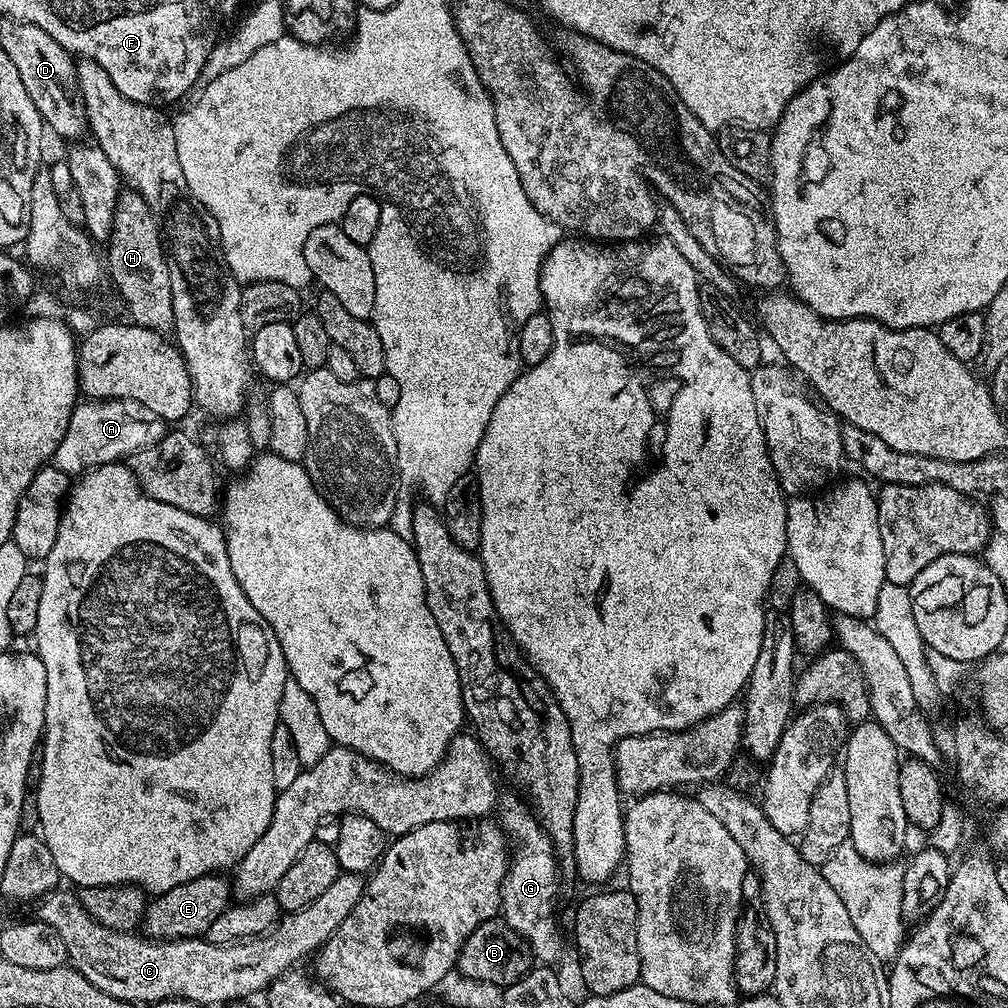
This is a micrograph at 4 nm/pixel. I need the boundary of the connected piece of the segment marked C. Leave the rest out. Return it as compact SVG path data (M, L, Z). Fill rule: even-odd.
M340 872L334 878L334 882L330 882L330 887L322 894L318 894L314 902L310 902L310 906L283 915L276 921L276 925L264 935L254 936L250 940L238 940L235 944L212 944L206 938L157 940L144 934L135 936L132 933L135 931L132 930L107 928L94 922L94 918L86 914L86 910L80 904L80 897L75 891L53 890L41 896L38 900L38 905L40 905L38 919L51 926L58 934L58 938L62 938L66 946L68 964L80 972L82 978L86 978L86 982L90 982L98 990L119 1000L128 1000L134 1006L140 1006L140 1004L155 1006L159 1000L175 999L196 1001L201 1006L208 1006L208 1004L220 1004L228 1000L246 998L254 995L255 992L263 993L273 980L277 980L291 969L288 968L291 964L296 964L302 956L312 951L315 953L323 948L324 943L338 930L338 926L346 922L358 898L362 898L365 883L363 875L355 872Z

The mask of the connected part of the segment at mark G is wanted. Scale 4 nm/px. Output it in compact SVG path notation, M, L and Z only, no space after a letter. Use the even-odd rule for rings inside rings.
M506 796L498 802L498 823L503 828L505 837L511 838L508 869L500 891L500 912L504 921L528 943L533 957L541 965L556 966L564 956L564 936L556 921L558 860L554 855L552 841L545 836L539 820L527 807L524 808Z

